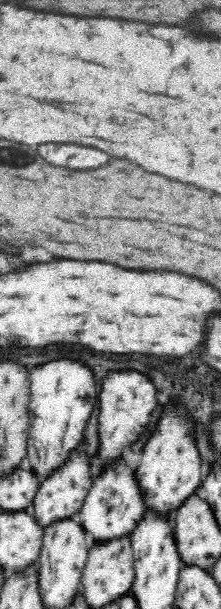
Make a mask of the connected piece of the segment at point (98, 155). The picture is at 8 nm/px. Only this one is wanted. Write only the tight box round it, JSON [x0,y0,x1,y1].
[37,143,109,169]

